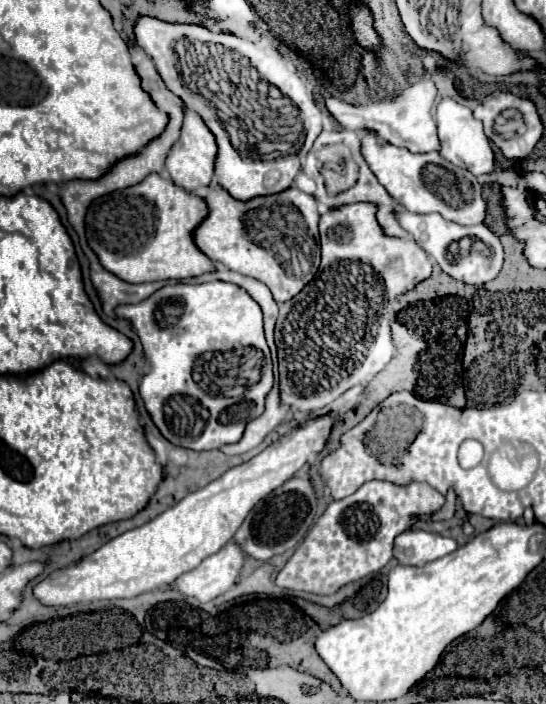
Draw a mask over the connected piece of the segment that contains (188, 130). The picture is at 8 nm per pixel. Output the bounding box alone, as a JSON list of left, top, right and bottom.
[167,110,217,190]

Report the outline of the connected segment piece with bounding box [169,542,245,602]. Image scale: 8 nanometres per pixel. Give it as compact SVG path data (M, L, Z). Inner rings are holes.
M229 542L217 554L205 558L197 568L177 578L177 582L171 582L169 588L185 596L193 596L199 602L209 602L235 584L243 566L243 558L243 552Z

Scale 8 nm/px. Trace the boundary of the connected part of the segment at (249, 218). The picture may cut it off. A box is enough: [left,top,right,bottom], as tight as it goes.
[195,188,321,304]

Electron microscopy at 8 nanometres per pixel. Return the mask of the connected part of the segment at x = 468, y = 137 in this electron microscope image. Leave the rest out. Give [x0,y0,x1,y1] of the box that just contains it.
[437,98,493,176]

